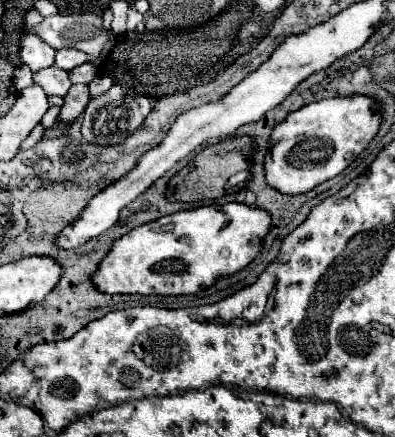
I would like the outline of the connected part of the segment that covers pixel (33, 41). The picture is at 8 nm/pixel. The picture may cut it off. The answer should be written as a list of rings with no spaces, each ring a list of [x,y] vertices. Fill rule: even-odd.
[[[24,36],[20,44],[20,60],[30,66],[32,72],[44,70],[54,64],[54,50],[48,44],[42,44],[36,36]]]

